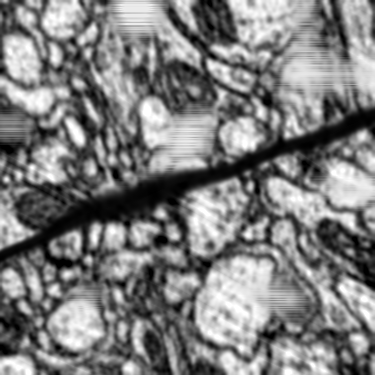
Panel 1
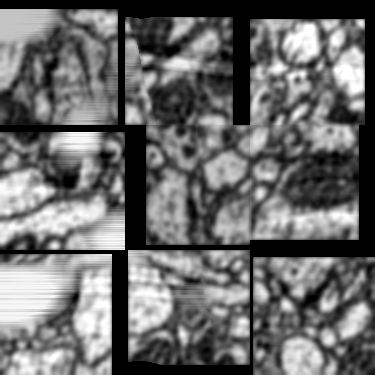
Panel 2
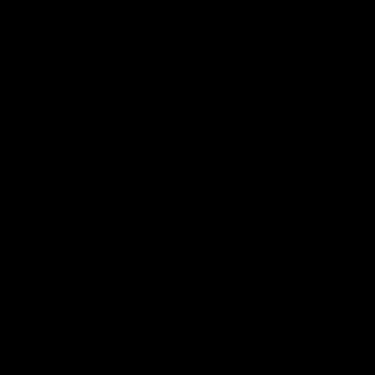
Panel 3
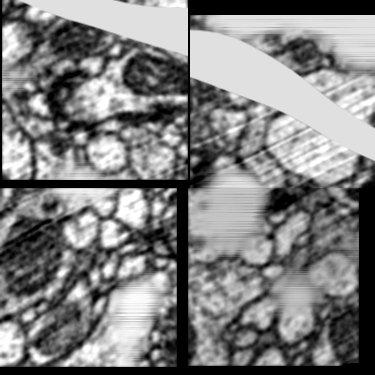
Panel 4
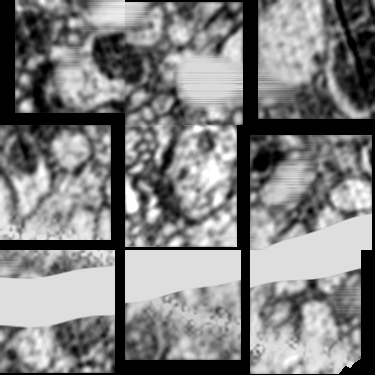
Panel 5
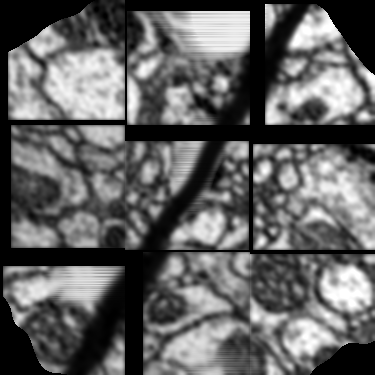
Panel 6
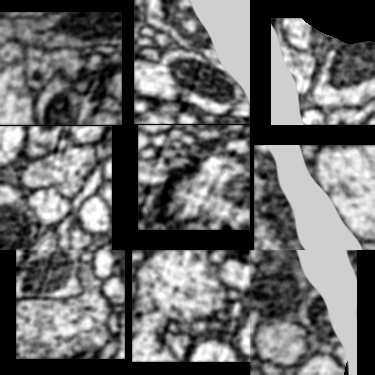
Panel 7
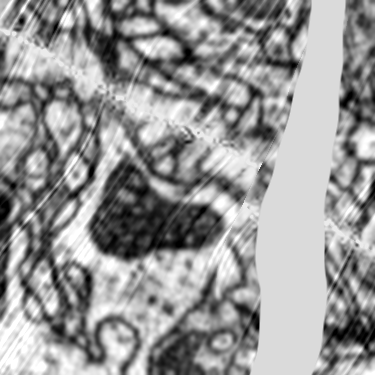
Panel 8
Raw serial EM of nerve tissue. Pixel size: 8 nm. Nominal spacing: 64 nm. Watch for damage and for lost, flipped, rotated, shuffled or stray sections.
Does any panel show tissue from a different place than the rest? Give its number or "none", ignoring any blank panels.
8

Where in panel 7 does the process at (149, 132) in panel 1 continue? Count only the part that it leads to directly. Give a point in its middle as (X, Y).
(48, 204)

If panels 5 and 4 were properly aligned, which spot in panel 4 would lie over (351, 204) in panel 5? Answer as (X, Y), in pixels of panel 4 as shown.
(327, 287)

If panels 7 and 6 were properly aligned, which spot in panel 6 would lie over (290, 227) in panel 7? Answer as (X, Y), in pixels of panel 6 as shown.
(141, 120)

